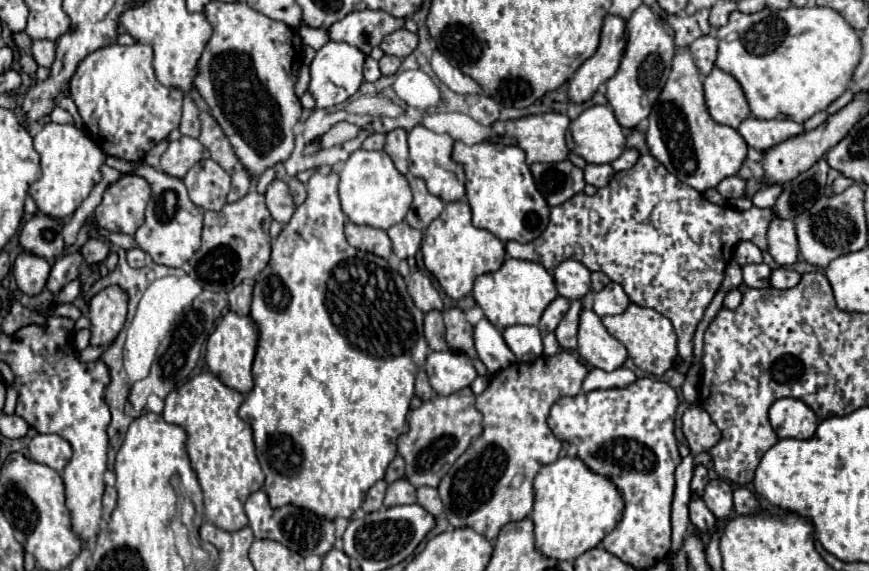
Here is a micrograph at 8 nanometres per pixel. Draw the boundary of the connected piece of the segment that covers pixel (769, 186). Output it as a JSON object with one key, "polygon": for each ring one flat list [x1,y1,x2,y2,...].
{"polygon":[[766,183,762,185,762,189,752,197,752,203,756,207,774,207,774,201,778,199,778,195,782,193,782,185,778,183]]}

